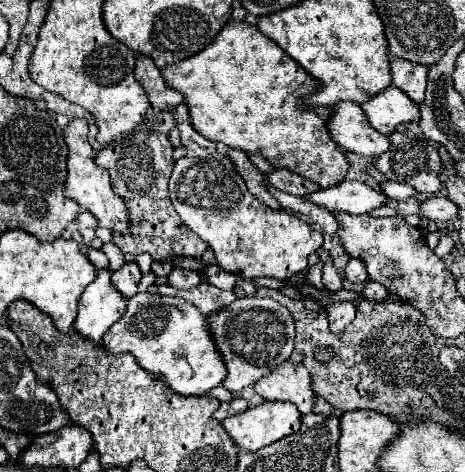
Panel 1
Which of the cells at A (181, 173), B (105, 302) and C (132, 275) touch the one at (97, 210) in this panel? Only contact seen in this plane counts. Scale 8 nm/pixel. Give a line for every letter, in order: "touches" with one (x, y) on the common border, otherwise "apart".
A: apart
B: apart
C: apart

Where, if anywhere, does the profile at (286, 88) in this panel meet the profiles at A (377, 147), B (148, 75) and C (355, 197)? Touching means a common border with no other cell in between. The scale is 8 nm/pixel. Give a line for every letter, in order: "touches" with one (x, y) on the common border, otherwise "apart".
A: touches (329, 133)
B: touches (171, 87)
C: touches (333, 185)

